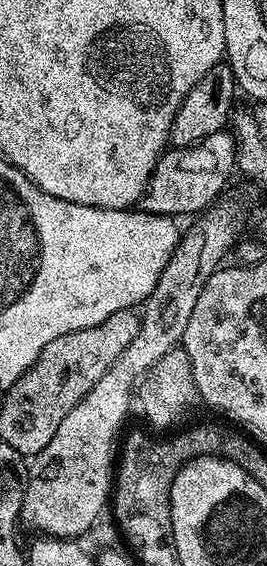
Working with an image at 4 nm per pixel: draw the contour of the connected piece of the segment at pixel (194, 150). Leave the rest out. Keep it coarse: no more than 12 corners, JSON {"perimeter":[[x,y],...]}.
{"perimeter":[[227,130],[156,162],[139,206],[196,217],[237,170]]}

